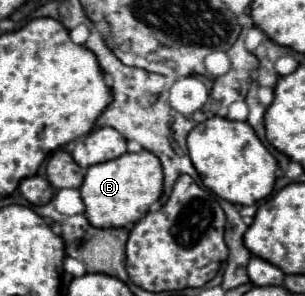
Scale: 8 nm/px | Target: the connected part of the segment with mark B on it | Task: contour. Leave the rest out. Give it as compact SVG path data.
M141 150L137 154L127 152L115 160L89 166L79 188L85 204L85 216L95 228L125 228L129 224L135 224L159 200L161 190L163 170L159 158L147 150Z

